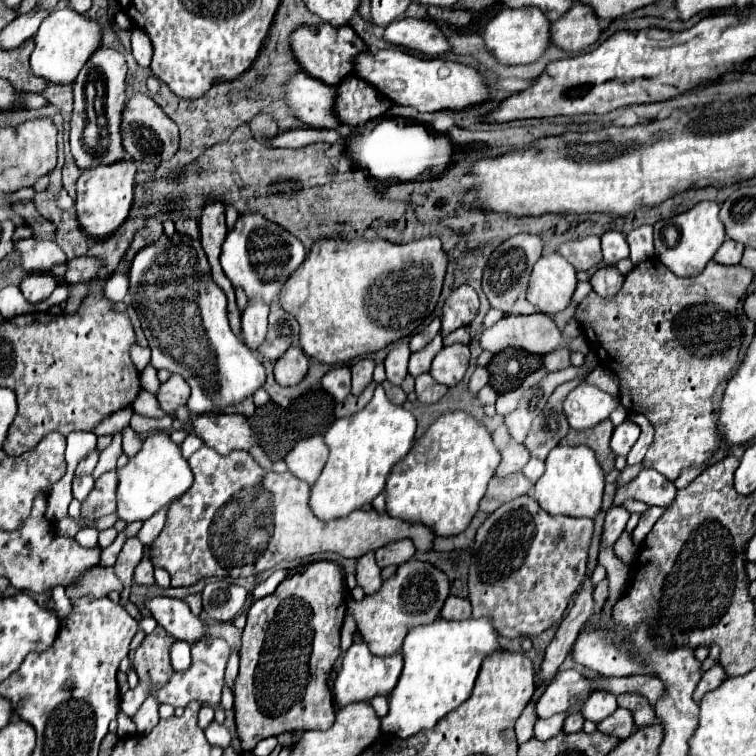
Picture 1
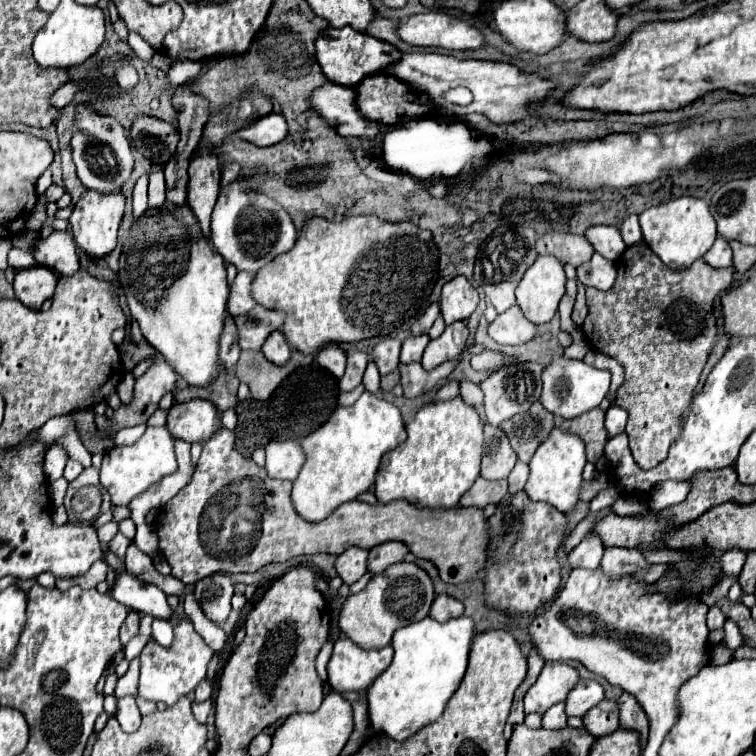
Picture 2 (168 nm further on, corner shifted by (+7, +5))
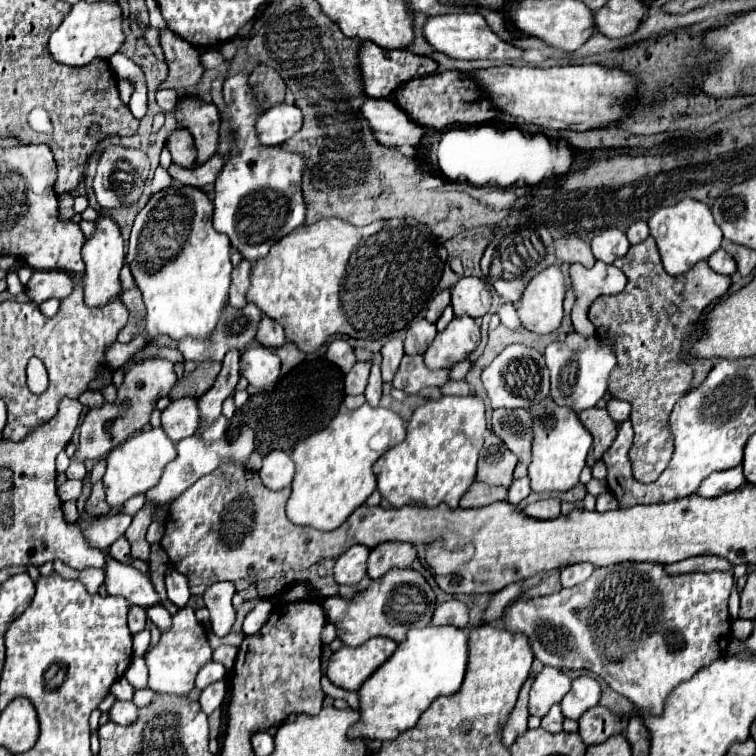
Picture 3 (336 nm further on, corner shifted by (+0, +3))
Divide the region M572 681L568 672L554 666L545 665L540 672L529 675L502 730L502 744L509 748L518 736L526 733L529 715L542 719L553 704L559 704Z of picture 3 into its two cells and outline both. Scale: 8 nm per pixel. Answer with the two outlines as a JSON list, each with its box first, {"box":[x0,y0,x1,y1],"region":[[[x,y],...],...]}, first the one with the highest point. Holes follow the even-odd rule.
[{"box":[528,666,572,718],"region":[[[544,666],[534,673],[532,687],[528,693],[529,715],[543,718],[553,704],[559,704],[572,686],[568,672],[554,666]]]},{"box":[501,674,533,748],"region":[[[531,674],[529,675],[529,678],[524,681],[522,689],[518,694],[518,699],[516,699],[514,709],[510,712],[508,721],[502,730],[501,741],[506,748],[509,748],[509,746],[516,741],[518,736],[526,733],[527,721],[529,717],[528,693],[530,691],[530,687],[532,687],[532,682],[533,675]]]}]

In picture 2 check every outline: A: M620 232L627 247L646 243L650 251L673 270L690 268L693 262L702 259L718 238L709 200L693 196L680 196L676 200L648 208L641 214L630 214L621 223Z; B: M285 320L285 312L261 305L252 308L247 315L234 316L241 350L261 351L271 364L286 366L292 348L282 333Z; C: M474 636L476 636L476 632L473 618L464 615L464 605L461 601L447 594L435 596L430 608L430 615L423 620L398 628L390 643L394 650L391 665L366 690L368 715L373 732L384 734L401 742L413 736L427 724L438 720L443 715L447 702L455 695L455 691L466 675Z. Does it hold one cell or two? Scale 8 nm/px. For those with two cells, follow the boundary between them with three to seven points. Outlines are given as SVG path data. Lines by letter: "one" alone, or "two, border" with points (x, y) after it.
A: two, border (638, 215), (637, 219), (644, 242)
B: two, border (281, 331), (275, 330), (264, 341), (260, 348), (261, 350)
C: two, border (463, 615), (452, 617), (445, 621), (436, 621), (429, 616)

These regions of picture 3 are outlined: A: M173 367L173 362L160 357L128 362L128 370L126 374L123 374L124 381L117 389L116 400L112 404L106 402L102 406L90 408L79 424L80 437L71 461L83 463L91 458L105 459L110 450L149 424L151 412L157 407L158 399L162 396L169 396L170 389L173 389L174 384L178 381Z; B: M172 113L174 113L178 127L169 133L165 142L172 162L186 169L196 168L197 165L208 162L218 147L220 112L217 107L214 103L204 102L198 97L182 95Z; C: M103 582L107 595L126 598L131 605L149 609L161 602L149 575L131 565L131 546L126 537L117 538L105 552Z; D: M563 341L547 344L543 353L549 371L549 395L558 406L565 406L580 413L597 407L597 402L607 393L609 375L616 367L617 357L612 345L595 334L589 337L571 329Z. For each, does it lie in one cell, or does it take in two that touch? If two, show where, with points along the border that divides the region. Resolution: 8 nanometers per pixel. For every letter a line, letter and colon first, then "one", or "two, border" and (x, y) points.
A: one
B: two, border (178, 127), (183, 127), (191, 135), (196, 151), (197, 164)
C: two, border (106, 551), (111, 557), (130, 563)
D: one

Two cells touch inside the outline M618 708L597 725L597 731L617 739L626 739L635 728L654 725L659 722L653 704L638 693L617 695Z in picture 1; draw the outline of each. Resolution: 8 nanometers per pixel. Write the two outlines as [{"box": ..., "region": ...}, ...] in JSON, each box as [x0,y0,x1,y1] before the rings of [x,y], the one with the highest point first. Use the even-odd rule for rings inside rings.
[{"box":[617,693,659,728],"region":[[[638,693],[617,695],[617,705],[630,711],[635,728],[646,727],[659,722],[655,715],[653,704],[650,704],[646,697],[638,695]]]},{"box":[597,707,635,739],"region":[[[618,707],[614,713],[597,724],[597,731],[617,739],[626,739],[635,731],[633,717],[628,709]]]}]

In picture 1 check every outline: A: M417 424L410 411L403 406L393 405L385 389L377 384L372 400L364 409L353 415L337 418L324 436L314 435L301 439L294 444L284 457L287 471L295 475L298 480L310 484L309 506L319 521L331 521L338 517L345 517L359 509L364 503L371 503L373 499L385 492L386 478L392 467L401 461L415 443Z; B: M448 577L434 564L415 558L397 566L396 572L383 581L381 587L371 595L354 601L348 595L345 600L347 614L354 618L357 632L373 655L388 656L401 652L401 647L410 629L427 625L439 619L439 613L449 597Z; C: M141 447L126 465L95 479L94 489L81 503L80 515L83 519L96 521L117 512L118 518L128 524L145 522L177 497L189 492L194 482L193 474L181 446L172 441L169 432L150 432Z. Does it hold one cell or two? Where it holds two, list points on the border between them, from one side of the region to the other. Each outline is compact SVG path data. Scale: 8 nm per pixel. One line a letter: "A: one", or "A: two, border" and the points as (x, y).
A: two, border (323, 436), (323, 442), (328, 450), (327, 458), (320, 474), (313, 481), (312, 485)
B: one
C: two, border (115, 471), (117, 476), (115, 489), (117, 511)

